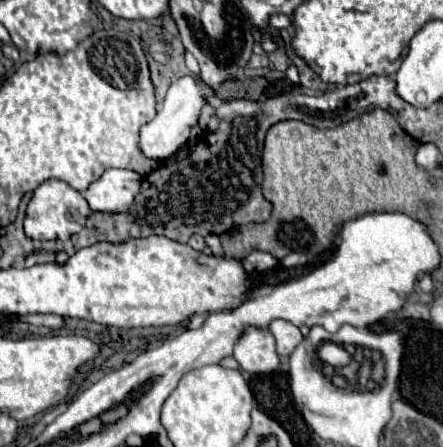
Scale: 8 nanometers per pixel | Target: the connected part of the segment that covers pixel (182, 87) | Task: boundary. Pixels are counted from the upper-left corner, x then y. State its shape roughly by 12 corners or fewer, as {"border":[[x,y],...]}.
{"border":[[184,75],[140,129],[146,157],[170,159],[214,89]]}

